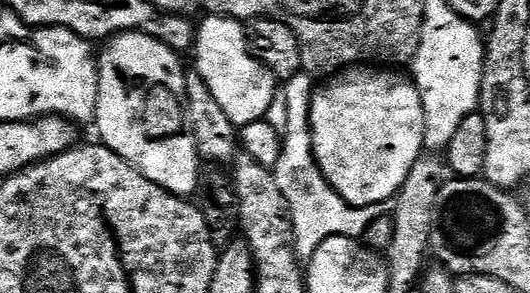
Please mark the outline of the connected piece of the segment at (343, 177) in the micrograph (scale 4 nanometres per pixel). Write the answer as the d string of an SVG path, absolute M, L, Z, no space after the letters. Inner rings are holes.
M355 64L347 66L327 77L326 82L310 95L310 135L314 145L314 159L320 172L350 206L381 207L395 197L406 179L411 177L410 169L424 154L426 125L424 104L413 77L397 74L397 69L383 68L378 64Z

